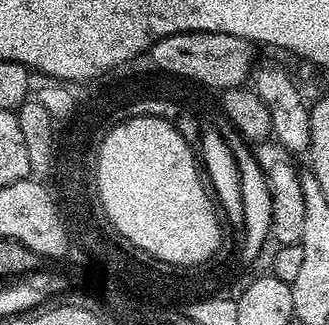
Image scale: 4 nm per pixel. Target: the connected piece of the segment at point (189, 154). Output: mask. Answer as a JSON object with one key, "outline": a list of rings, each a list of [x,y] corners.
{"outline":[[[134,117],[120,122],[102,138],[98,149],[97,176],[102,210],[124,239],[138,241],[138,245],[150,255],[176,266],[202,264],[219,252],[222,232],[218,226],[215,202],[204,184],[195,150],[169,120]]]}

